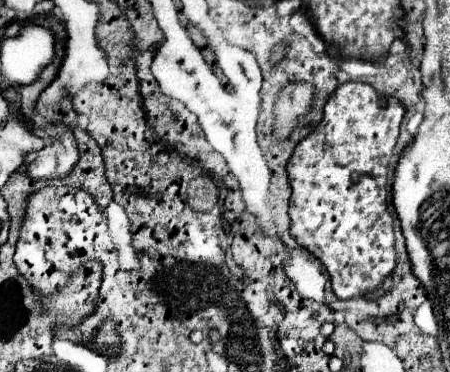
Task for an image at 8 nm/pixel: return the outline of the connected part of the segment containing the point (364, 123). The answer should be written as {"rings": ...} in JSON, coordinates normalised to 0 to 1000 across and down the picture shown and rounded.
{"rings":[[[767,223],[749,234],[722,282],[718,325],[656,395],[638,460],[647,487],[647,632],[656,648],[700,685],[736,745],[740,788],[753,804],[784,804],[833,782],[878,723],[873,583],[860,567],[860,470],[873,395],[887,368],[887,336],[900,309],[896,282],[842,255],[816,223]]]}

